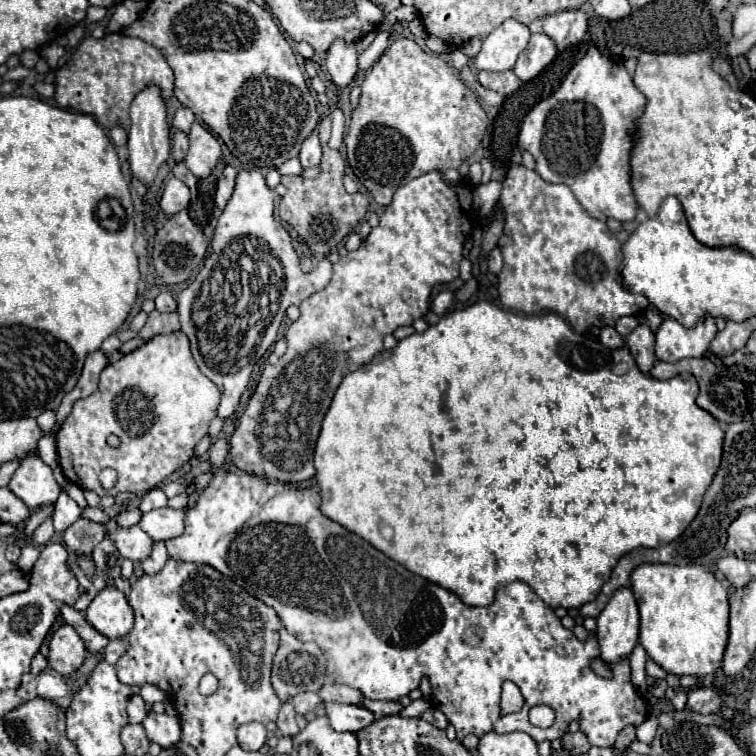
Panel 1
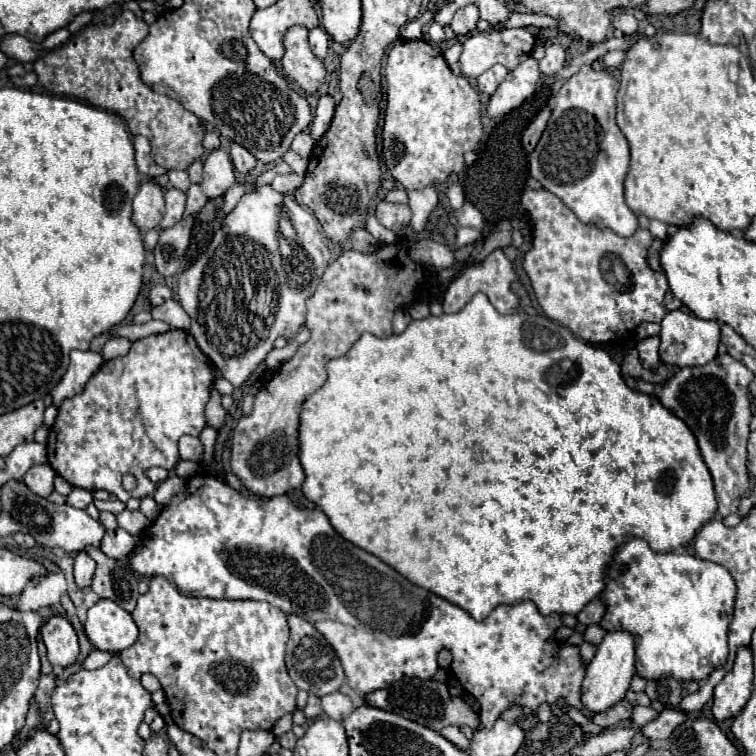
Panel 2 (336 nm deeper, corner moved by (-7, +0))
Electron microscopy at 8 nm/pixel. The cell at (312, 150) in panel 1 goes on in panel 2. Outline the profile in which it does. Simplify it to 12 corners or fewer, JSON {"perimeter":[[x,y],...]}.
{"perimeter":[[308,132],[292,140],[290,150],[310,158],[314,144]]}

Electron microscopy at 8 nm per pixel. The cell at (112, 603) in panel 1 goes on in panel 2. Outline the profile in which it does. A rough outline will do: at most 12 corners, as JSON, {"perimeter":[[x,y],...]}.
{"perimeter":[[112,600],[88,610],[84,630],[110,654],[138,638],[132,616]]}

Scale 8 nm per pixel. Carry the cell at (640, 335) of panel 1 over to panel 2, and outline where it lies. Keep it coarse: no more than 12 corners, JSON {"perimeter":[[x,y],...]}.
{"perimeter":[[660,338],[638,342],[640,362],[648,370],[656,370],[662,362],[658,356]]}

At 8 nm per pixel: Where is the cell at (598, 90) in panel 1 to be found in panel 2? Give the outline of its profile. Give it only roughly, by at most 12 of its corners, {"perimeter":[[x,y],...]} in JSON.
{"perimeter":[[582,66],[530,176],[584,224],[638,230],[618,80]]}

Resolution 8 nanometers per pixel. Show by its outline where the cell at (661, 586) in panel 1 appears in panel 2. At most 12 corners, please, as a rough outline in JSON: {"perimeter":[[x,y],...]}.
{"perimeter":[[642,538],[604,578],[606,632],[638,676],[706,680],[728,660],[724,566]]}

